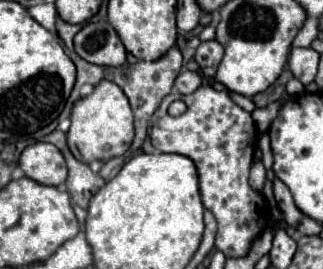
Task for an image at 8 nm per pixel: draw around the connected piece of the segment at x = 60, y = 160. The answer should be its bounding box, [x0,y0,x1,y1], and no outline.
[18,142,66,186]

